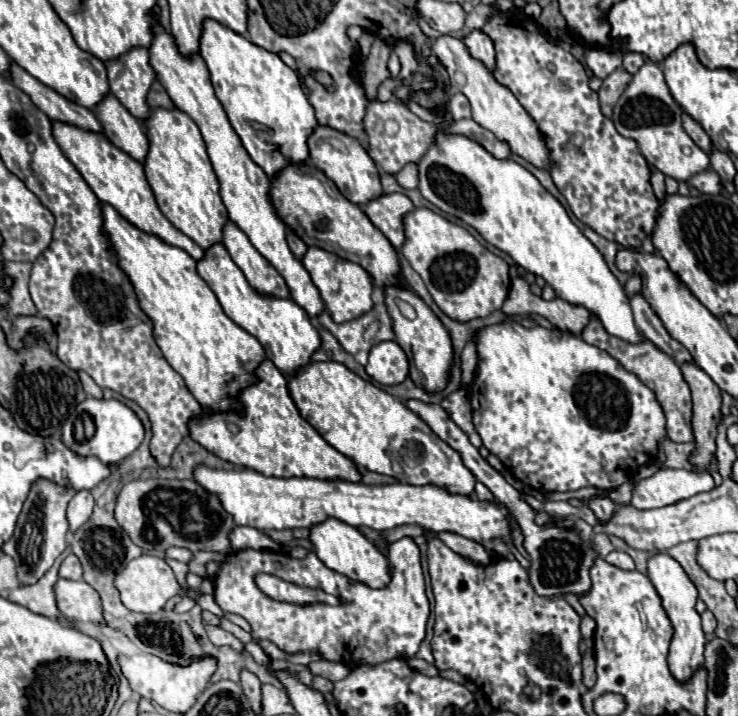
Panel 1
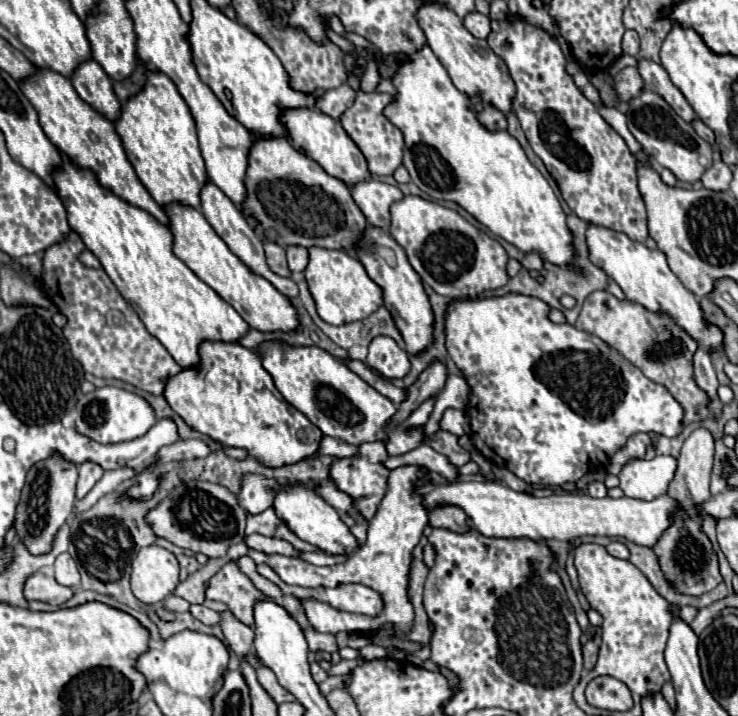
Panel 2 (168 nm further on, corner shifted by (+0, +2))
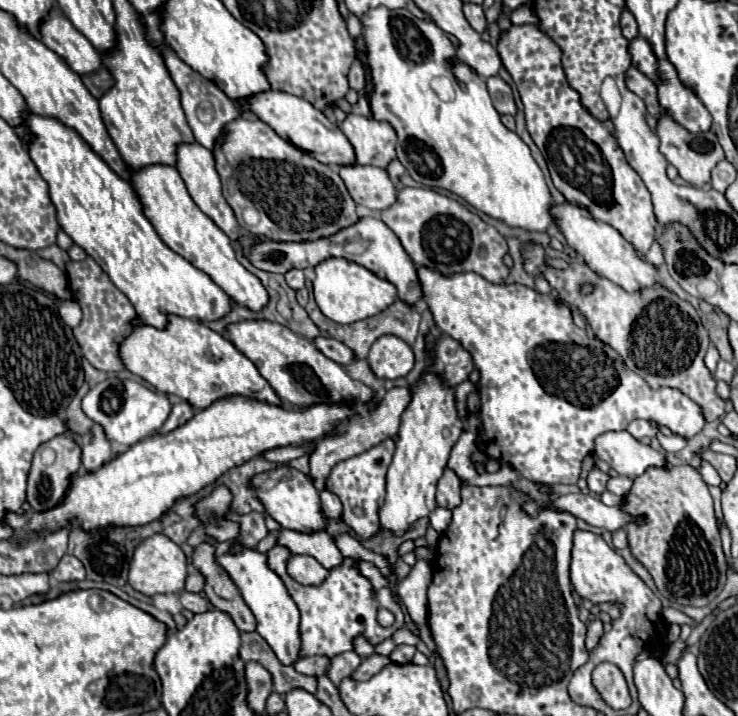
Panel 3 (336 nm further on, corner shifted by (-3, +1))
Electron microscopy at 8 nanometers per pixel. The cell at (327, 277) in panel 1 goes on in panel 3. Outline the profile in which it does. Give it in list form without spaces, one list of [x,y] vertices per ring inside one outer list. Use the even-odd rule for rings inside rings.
[[[330,257],[320,265],[316,265],[314,271],[316,271],[316,279],[314,279],[316,303],[328,319],[340,325],[350,325],[354,321],[372,317],[396,301],[396,287],[390,281],[380,279],[370,269],[354,261]]]

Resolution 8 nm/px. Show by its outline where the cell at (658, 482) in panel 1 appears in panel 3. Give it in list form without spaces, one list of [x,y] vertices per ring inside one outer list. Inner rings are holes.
[[[606,431],[602,435],[596,437],[594,441],[594,455],[602,461],[606,461],[616,473],[620,475],[626,475],[630,479],[642,475],[650,465],[656,465],[656,467],[664,467],[664,455],[654,451],[652,447],[648,445],[642,445],[640,441],[636,441],[628,431]]]

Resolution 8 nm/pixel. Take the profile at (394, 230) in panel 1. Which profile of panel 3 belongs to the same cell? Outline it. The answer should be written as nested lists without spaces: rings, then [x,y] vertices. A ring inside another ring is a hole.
[[[340,165],[338,175],[348,187],[350,197],[358,205],[366,205],[372,211],[384,211],[396,201],[396,189],[388,173],[372,165]]]

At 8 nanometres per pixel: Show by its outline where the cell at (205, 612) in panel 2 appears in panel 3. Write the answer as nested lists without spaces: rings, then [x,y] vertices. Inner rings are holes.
[[[182,591],[180,593],[180,603],[184,609],[192,611],[192,613],[200,613],[200,611],[208,611],[208,601],[202,599],[198,593],[190,593],[190,591]]]

